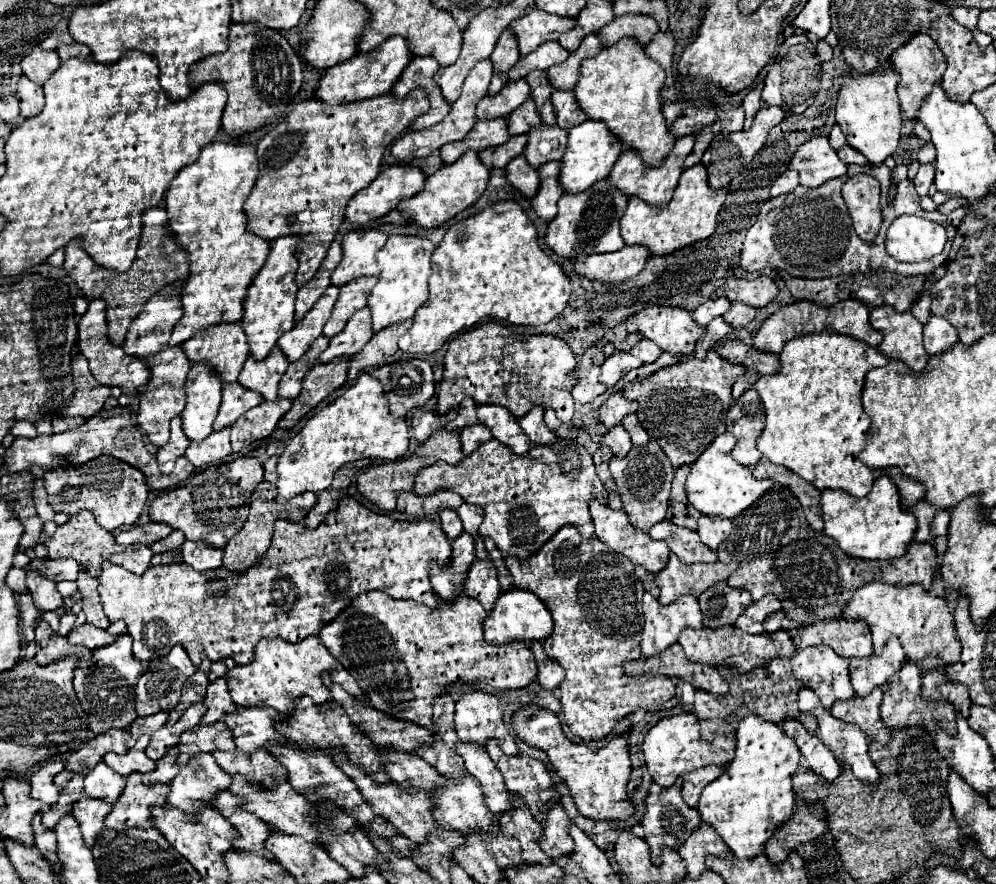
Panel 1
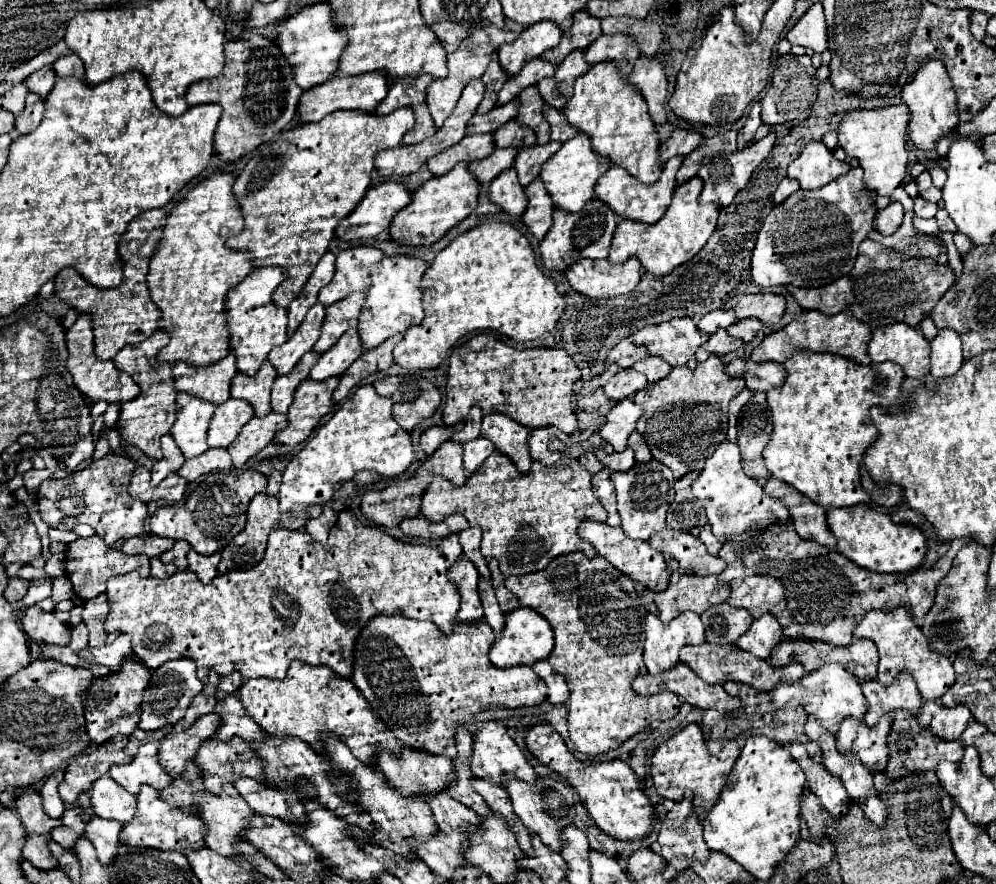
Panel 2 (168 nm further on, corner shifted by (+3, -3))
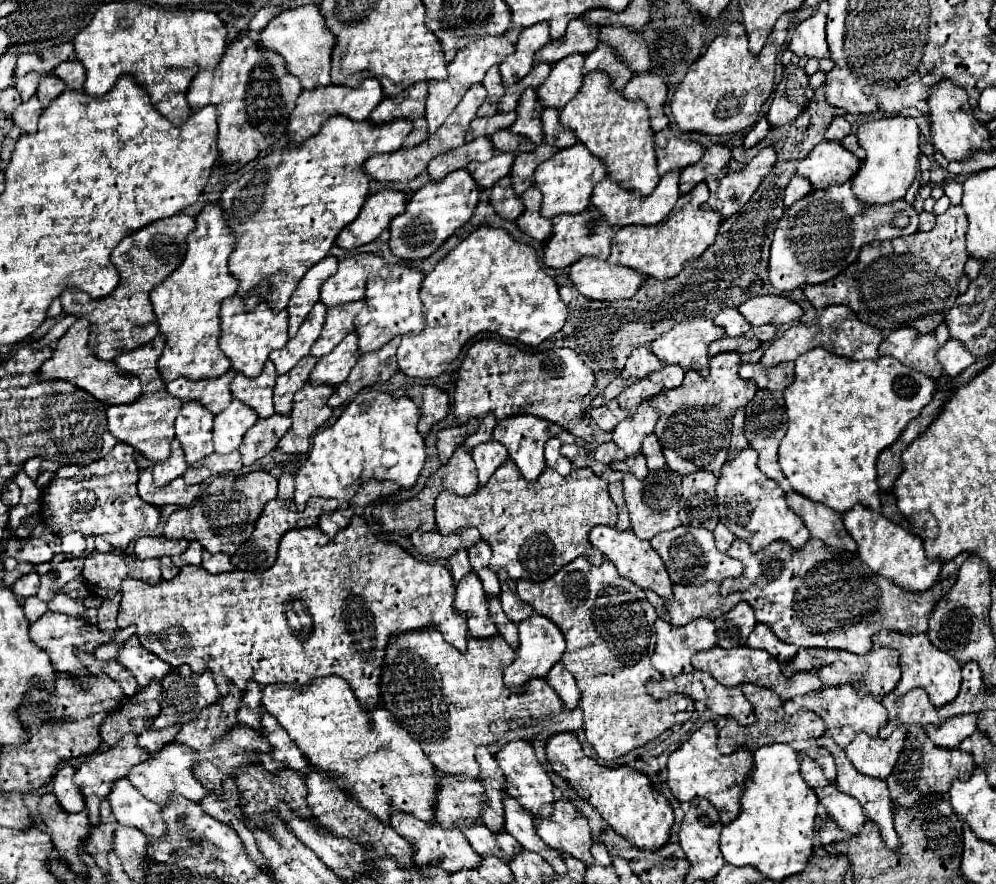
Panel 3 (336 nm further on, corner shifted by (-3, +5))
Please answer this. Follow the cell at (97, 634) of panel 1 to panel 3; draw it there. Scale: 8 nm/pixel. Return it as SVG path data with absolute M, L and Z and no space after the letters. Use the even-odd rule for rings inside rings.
M130 637L128 641L124 641L124 647L120 649L120 655L116 661L134 673L140 687L146 687L152 681L160 681L172 671L168 663L158 659L154 653L146 651L140 645L138 637Z

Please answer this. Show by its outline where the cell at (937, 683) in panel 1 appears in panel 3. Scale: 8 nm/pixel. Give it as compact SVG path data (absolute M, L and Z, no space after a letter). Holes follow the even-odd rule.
M960 715L946 719L940 727L936 725L926 727L926 735L930 737L930 741L942 749L956 749L962 743L962 739L970 737L974 731L976 731L976 715Z

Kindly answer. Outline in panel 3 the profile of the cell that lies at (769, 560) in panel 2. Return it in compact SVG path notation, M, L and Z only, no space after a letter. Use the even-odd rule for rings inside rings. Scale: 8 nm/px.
M736 539L728 549L744 565L744 575L720 585L720 593L742 591L744 601L752 605L758 623L764 623L772 633L798 647L830 647L844 649L856 655L866 655L872 649L872 637L882 629L898 633L926 633L928 617L938 599L942 599L956 577L938 581L924 593L908 593L888 579L876 575L858 555L834 551L820 539L810 539L802 551L792 551L786 543L772 543L764 551L754 553L744 541Z

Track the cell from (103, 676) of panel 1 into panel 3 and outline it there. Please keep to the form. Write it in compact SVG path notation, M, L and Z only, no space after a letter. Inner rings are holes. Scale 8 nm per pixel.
M158 681L150 683L148 687L140 689L134 697L126 697L124 705L110 717L100 727L102 741L110 747L118 743L126 733L140 735L142 731L150 729L152 721L158 717L162 699L162 687Z

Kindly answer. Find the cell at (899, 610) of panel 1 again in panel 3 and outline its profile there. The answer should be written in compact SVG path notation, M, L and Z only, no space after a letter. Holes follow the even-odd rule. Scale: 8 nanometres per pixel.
M890 633L892 641L898 643L898 651L900 651L900 667L902 667L902 679L898 681L894 695L906 695L910 689L922 687L926 689L926 693L930 695L930 703L940 709L946 703L952 703L960 691L960 683L962 683L962 669L960 663L946 655L944 651L940 651L938 647L934 647L928 639L928 635L900 635L900 633Z

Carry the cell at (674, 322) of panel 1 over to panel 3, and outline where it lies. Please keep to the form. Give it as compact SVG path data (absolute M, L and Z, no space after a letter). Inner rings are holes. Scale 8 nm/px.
M686 319L684 323L678 323L676 327L672 327L668 333L660 335L654 343L652 343L652 353L668 363L668 365L680 365L684 371L696 371L700 377L708 375L708 347L712 341L722 339L726 331L722 331L722 327L714 325L710 319Z

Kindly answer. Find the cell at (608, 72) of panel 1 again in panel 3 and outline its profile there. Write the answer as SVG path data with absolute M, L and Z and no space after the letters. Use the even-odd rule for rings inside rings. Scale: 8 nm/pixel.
M594 71L584 77L578 95L560 111L560 123L574 131L578 143L586 145L594 157L604 161L608 177L622 189L640 197L656 189L660 175L656 173L654 133L650 129L648 109L638 101L626 101L622 93L614 91L606 73Z

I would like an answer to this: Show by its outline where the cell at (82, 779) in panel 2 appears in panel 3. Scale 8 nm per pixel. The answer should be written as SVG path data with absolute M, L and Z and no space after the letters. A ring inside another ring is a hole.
M132 733L124 735L116 747L110 747L108 751L102 751L102 753L92 753L84 759L84 763L78 767L78 771L74 775L74 783L80 785L80 789L84 793L84 801L86 801L86 809L88 809L88 817L90 817L92 825L100 823L100 803L112 791L114 781L128 777L130 767L134 767L138 763L144 763L146 759L150 759L150 753L146 749L138 747L136 735L132 735Z

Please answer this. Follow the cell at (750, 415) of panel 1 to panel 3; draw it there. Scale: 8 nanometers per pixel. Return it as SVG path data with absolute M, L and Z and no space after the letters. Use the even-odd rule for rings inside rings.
M758 389L756 397L748 403L746 407L746 439L750 443L752 449L758 451L758 467L762 473L766 473L770 479L782 483L784 475L780 471L778 465L778 447L782 437L786 435L786 407L784 407L784 395L782 393L774 393L774 391L766 391L766 389Z

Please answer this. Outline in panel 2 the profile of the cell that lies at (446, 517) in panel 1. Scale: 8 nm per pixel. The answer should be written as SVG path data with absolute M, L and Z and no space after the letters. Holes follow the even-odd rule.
M450 533L448 537L442 539L442 553L444 553L444 557L448 557L450 563L454 563L454 561L460 559L462 551L460 551L460 541L458 541L456 533Z

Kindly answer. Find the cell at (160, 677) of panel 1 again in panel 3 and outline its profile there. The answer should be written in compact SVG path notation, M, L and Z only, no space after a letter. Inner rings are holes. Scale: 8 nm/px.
M186 665L164 677L162 691L162 711L152 723L152 729L156 731L176 723L190 723L204 707L218 701L218 689L212 673L206 671L202 675L194 675Z

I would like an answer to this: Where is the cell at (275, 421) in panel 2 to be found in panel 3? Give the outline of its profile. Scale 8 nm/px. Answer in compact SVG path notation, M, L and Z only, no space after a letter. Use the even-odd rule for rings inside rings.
M272 415L268 419L258 419L256 425L246 431L244 441L238 449L242 455L242 463L248 467L268 455L278 445L282 435L290 429L290 425L292 421L288 415Z

